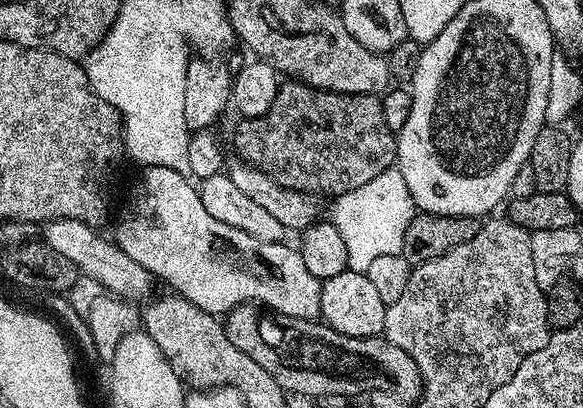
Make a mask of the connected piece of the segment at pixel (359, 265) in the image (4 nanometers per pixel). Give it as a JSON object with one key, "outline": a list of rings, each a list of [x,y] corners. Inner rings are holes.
{"outline":[[[397,168],[380,172],[368,184],[360,184],[347,194],[339,194],[333,199],[333,226],[340,234],[346,249],[346,265],[351,270],[365,271],[372,260],[379,256],[401,254],[404,244],[404,228],[416,213],[414,202],[410,199],[404,178]]]}

